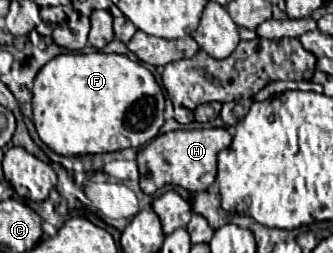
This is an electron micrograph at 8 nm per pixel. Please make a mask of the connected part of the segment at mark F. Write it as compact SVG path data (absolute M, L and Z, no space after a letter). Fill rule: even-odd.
M65 53L53 57L34 79L32 122L39 139L59 155L95 155L139 147L163 127L165 97L153 73L127 55Z

